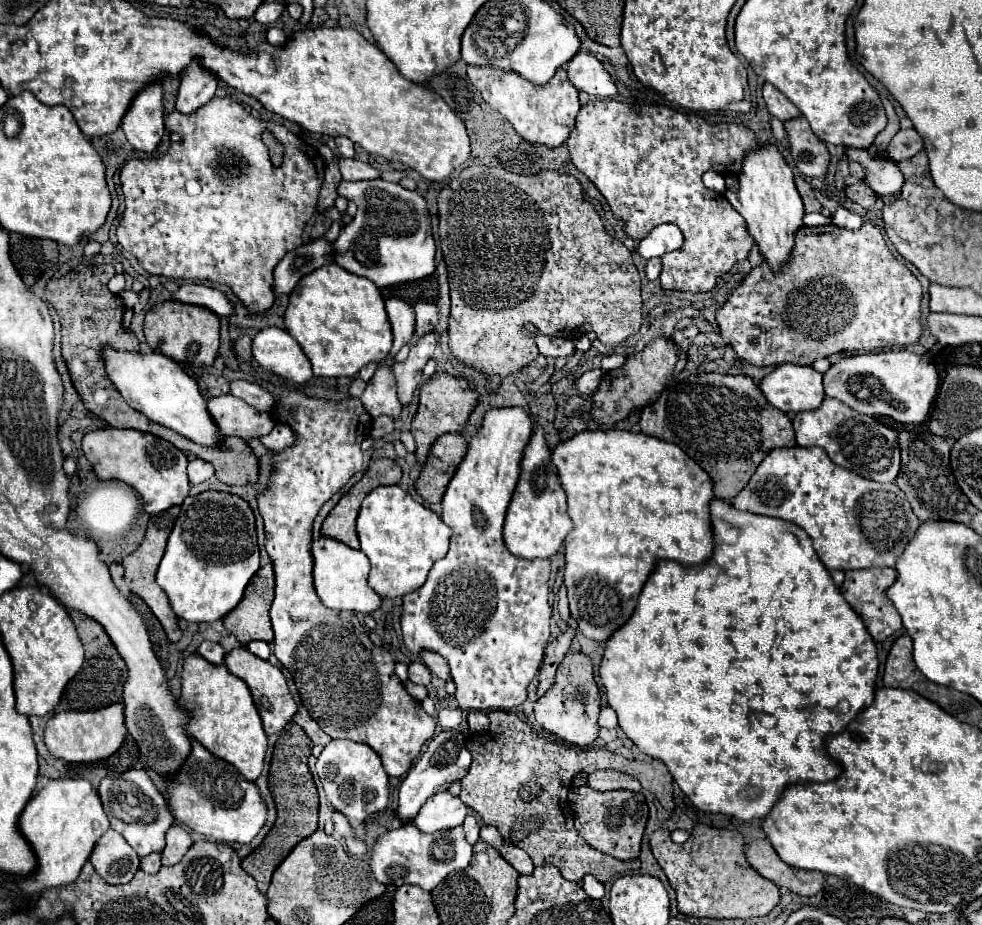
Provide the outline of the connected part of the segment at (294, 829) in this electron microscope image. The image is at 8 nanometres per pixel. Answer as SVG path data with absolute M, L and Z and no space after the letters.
M291 722L279 734L279 740L275 744L271 770L269 770L269 788L277 804L277 822L267 834L267 838L263 840L263 844L255 852L251 852L247 858L243 858L245 872L249 872L257 880L257 888L261 888L261 892L267 892L273 870L287 858L291 848L295 848L297 842L301 842L303 838L311 836L317 830L319 796L317 796L317 788L307 766L311 750L313 750L313 742L303 732L303 728L295 722Z

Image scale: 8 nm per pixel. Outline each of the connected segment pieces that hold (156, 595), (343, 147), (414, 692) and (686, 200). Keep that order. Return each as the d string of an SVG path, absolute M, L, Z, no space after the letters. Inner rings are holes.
M175 506L175 508L171 508L171 510L165 510L165 512L157 514L157 516L153 516L153 518L149 520L149 526L147 526L147 534L145 534L143 544L141 544L133 554L129 554L127 558L123 558L123 568L125 568L125 576L123 576L123 578L125 578L127 588L129 588L133 594L137 594L137 596L141 596L141 598L145 600L145 604L153 610L153 614L157 616L157 620L159 620L161 626L165 628L167 638L169 638L171 642L177 642L177 640L181 638L181 630L179 630L179 626L177 626L177 616L173 616L173 610L169 608L169 600L167 600L165 592L163 592L163 590L157 586L157 582L155 582L155 572L157 572L157 566L159 566L159 562L161 562L161 558L163 558L163 552L165 552L165 546L167 546L167 538L169 538L171 530L173 530L173 524L175 524L177 514L179 514L179 508Z
M345 136L335 138L335 144L337 144L337 150L343 158L355 158L355 144L349 138L345 138Z
M407 680L407 682L404 682L404 686L407 692L413 698L415 698L420 702L428 696L428 691L425 686L414 684L410 680Z
M597 100L597 102L589 102L581 108L581 112L577 114L577 124L575 128L571 130L569 138L567 138L567 146L569 146L569 154L571 154L571 160L573 164L599 188L599 192L607 198L613 214L625 222L625 232L635 238L635 240L643 240L643 236L647 236L655 226L663 224L663 222L673 222L681 228L683 236L685 236L685 242L679 250L673 250L669 254L665 254L661 260L663 260L663 270L661 270L661 276L659 276L659 282L663 288L667 290L685 290L685 292L707 292L715 286L715 280L723 274L723 272L729 272L731 266L735 262L741 262L747 258L751 246L755 244L753 236L747 232L747 224L745 220L731 208L731 204L725 200L723 194L717 194L717 192L711 192L703 186L701 182L701 176L703 172L707 170L714 170L718 173L728 174L728 170L734 171L733 173L739 173L743 164L743 156L755 148L755 136L749 128L741 126L741 124L707 124L701 116L697 114L685 114L685 112L679 112L675 108L669 108L669 106L637 106L637 104L625 104L625 102L617 102L617 100L611 100L611 102L605 102L605 100Z

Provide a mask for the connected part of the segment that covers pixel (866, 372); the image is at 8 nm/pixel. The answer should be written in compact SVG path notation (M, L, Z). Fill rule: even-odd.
M887 350L887 352L873 352L873 354L841 358L839 362L831 364L831 368L823 374L825 396L837 398L861 414L889 416L901 424L921 424L927 418L929 406L937 394L937 384L939 384L939 374L935 370L935 364L931 362L931 356L927 356L927 354L917 356L907 350Z

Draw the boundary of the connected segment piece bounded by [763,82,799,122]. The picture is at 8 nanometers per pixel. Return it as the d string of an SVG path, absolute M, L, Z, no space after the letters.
M769 82L763 84L763 98L765 98L765 104L767 104L767 110L771 112L771 116L779 118L779 120L791 120L791 118L797 118L799 116L799 108L789 102L789 98L785 94L781 94L775 86L771 86Z

